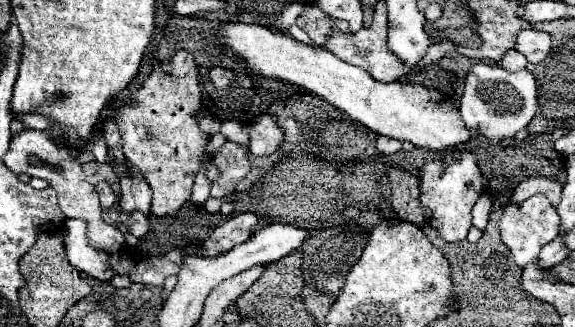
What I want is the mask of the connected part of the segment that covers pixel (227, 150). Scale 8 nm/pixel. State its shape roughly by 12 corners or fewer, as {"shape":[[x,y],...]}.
{"shape":[[225,141],[211,197],[227,197],[249,173],[247,147]]}

